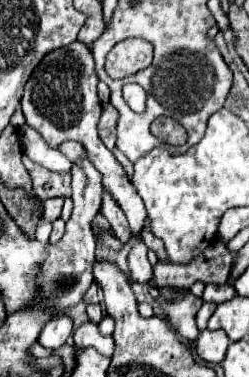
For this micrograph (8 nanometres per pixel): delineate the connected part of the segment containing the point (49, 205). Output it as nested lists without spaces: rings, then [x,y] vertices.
[[[49,198],[43,202],[43,220],[45,222],[55,222],[61,216],[63,208],[63,198]]]

